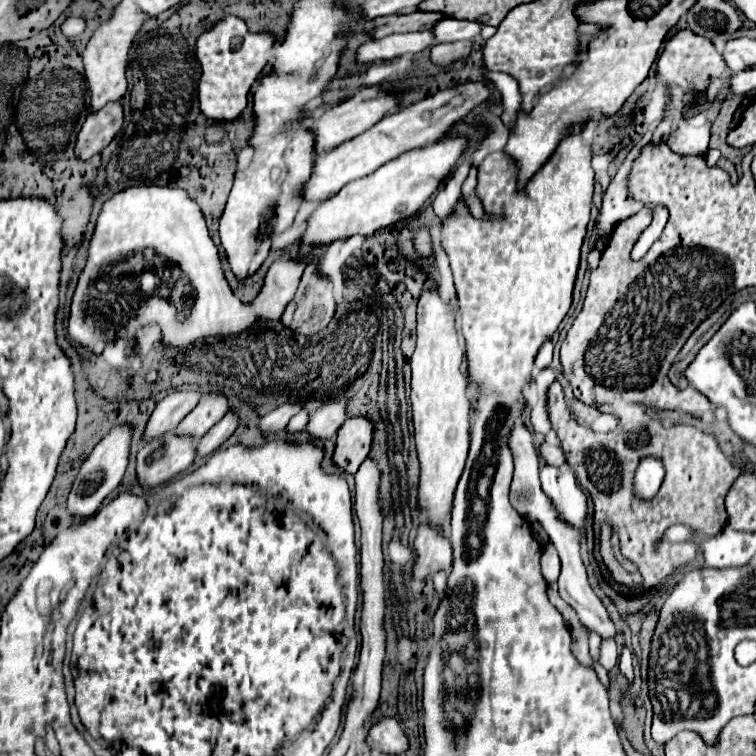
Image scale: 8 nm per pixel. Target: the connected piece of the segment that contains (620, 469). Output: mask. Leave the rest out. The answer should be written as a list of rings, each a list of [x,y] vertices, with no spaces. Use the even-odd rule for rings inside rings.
[[[548,389],[548,407],[552,427],[562,441],[568,463],[574,467],[580,487],[588,491],[594,503],[596,525],[600,521],[610,521],[618,529],[620,551],[638,567],[646,589],[660,585],[664,577],[696,559],[696,541],[662,541],[662,535],[668,527],[680,523],[702,535],[716,535],[724,529],[724,497],[734,483],[734,467],[724,459],[714,437],[696,427],[680,425],[676,435],[670,431],[670,439],[666,437],[666,447],[656,447],[656,439],[652,439],[652,427],[648,427],[650,431],[642,427],[636,427],[636,431],[632,431],[632,427],[618,427],[610,433],[592,433],[588,427],[576,427],[576,421],[570,417],[566,399],[560,395],[560,391],[550,393]],[[576,429],[582,437],[576,437]],[[648,455],[654,455],[664,463],[666,475],[654,499],[638,499],[632,493],[632,475],[640,459]]]

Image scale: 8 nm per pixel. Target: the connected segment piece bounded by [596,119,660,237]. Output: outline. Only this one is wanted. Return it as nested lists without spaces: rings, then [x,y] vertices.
[[[660,119],[654,123],[652,131],[650,131],[646,137],[642,137],[642,141],[634,147],[634,151],[628,153],[626,161],[624,161],[622,167],[618,169],[616,177],[612,179],[612,183],[610,183],[606,195],[604,195],[602,211],[600,211],[598,221],[596,221],[598,231],[600,231],[602,237],[610,235],[610,233],[614,231],[616,223],[620,223],[620,219],[628,219],[628,217],[636,215],[636,213],[642,209],[640,203],[634,201],[634,199],[628,195],[628,171],[632,169],[632,159],[636,159],[636,155],[640,153],[640,147],[644,147],[644,145],[650,143],[652,133],[654,133],[654,129],[656,129],[658,123],[660,123]]]

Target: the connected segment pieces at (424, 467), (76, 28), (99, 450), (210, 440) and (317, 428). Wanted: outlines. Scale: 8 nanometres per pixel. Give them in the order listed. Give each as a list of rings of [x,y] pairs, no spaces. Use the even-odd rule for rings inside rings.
[[[438,289],[424,291],[418,299],[418,343],[416,351],[410,359],[412,365],[412,387],[410,387],[410,401],[412,401],[412,421],[416,429],[416,449],[420,459],[420,489],[418,489],[418,507],[428,509],[428,521],[436,527],[446,531],[448,517],[452,509],[454,491],[458,479],[462,475],[466,457],[468,457],[468,429],[470,429],[470,403],[466,399],[466,381],[460,371],[464,349],[460,347],[458,333],[456,333],[456,311],[448,305]]]
[[[70,17],[62,23],[62,33],[66,37],[78,37],[82,31],[86,29],[86,21],[84,19],[76,19],[76,17]]]
[[[120,423],[120,425],[112,427],[110,433],[94,447],[90,457],[82,463],[82,469],[68,495],[68,511],[72,515],[80,515],[80,517],[94,515],[94,511],[98,511],[98,507],[108,497],[108,493],[112,493],[112,489],[118,487],[118,483],[122,481],[124,471],[128,467],[128,459],[130,459],[132,431],[134,431],[132,423]]]
[[[228,411],[200,441],[198,441],[198,457],[204,457],[206,453],[216,451],[238,427],[240,417],[236,415],[236,411]]]
[[[332,401],[322,405],[316,413],[312,413],[306,431],[318,439],[336,437],[340,425],[348,419],[346,407],[348,407],[348,401]]]

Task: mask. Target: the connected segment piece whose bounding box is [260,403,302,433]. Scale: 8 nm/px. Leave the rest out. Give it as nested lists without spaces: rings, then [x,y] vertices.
[[[284,403],[280,407],[276,407],[274,411],[270,411],[268,415],[264,415],[260,419],[260,429],[264,433],[276,433],[280,429],[284,429],[288,425],[288,421],[302,409],[300,403]]]

